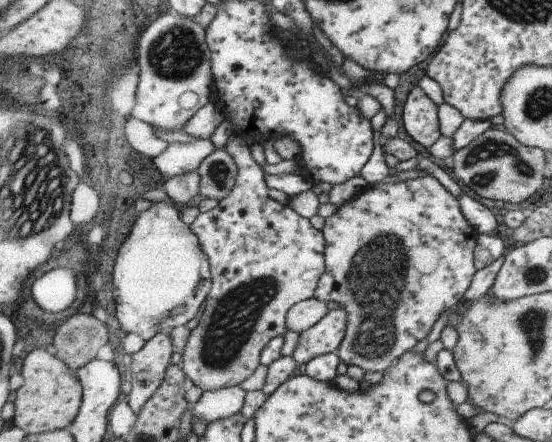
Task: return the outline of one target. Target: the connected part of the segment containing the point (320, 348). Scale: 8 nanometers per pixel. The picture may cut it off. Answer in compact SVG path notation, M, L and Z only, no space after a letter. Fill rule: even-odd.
M342 307L328 315L299 336L293 358L300 365L309 364L315 357L338 352L347 334L349 316Z

